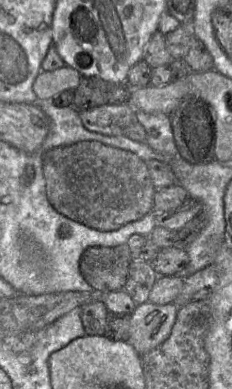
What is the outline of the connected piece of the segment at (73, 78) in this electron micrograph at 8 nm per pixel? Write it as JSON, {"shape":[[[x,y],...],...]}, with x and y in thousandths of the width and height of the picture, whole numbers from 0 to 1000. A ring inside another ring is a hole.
{"shape":[[[293,170],[220,183],[177,183],[142,213],[142,234],[159,254],[216,257],[267,234],[315,234],[349,203],[349,190]]]}

